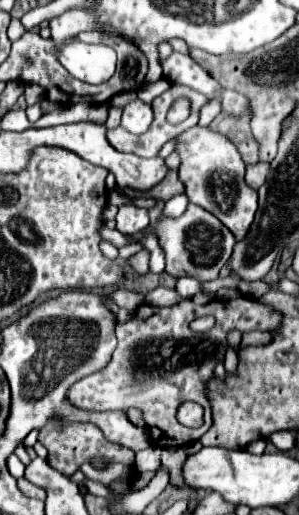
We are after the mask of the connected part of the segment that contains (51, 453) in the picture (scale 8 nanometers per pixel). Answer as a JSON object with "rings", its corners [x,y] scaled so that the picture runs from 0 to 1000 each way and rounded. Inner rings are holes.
{"rings":[[[167,816],[140,835],[127,854],[161,870],[157,895],[174,909],[187,911],[221,924],[237,924],[268,913],[268,905],[281,897],[301,897],[308,889],[341,889],[355,897],[401,897],[421,901],[435,909],[448,909],[448,878],[435,870],[375,862],[348,850],[341,835],[328,835],[314,823],[288,823],[288,819],[254,819],[254,823],[214,823],[207,831],[187,831],[187,816]],[[214,905],[214,909],[207,909]]]}

